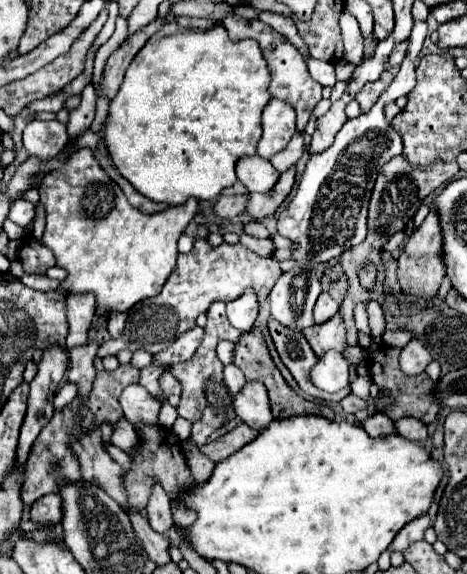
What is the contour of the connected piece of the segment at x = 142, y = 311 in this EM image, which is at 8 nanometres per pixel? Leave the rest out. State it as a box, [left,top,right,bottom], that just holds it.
[98,238,280,358]

